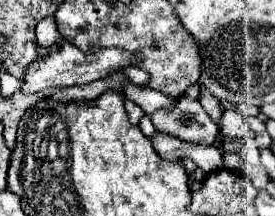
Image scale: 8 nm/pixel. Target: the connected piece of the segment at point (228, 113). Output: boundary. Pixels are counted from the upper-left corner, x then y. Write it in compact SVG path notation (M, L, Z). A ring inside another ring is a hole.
M235 108L225 110L221 122L223 122L221 134L225 134L227 138L243 138L243 136L249 134L249 128L247 128L245 118Z

